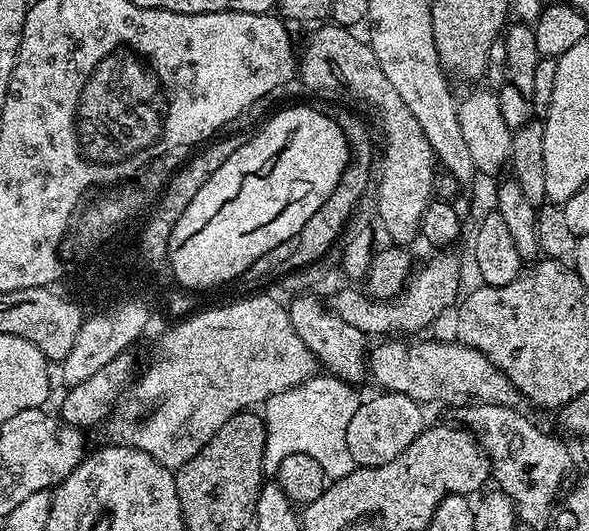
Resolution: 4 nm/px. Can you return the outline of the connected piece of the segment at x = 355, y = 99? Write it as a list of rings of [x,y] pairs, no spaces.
[[[323,23],[312,29],[315,30],[311,38],[301,45],[297,57],[297,81],[307,89],[323,89],[329,100],[340,101],[375,120],[383,136],[383,166],[377,169],[379,190],[375,193],[375,209],[390,240],[400,247],[410,246],[410,241],[420,236],[419,224],[433,200],[437,176],[433,147],[429,147],[421,123],[417,123],[413,111],[405,107],[405,99],[397,95],[364,38],[362,41],[354,37],[350,28],[334,23]]]

